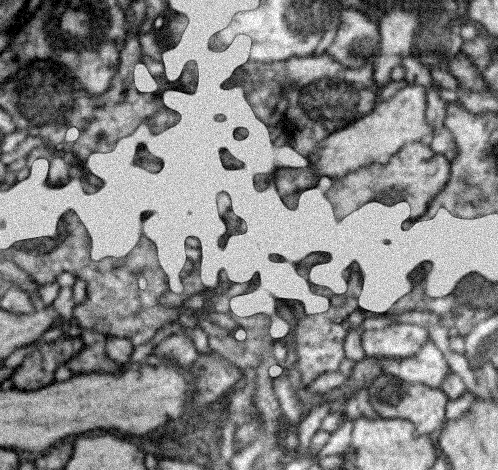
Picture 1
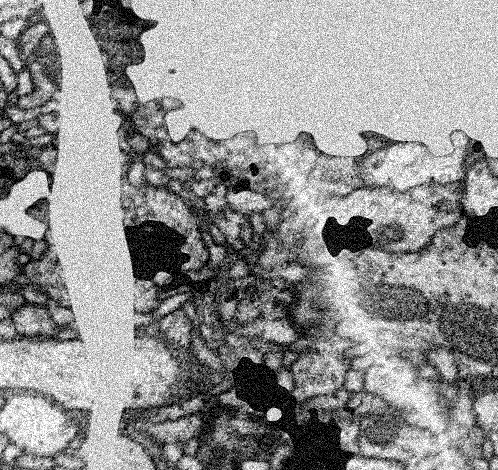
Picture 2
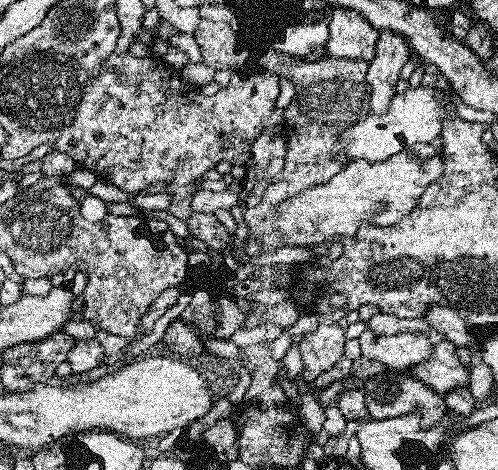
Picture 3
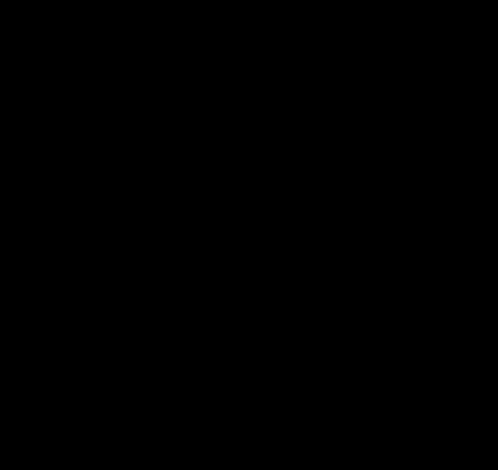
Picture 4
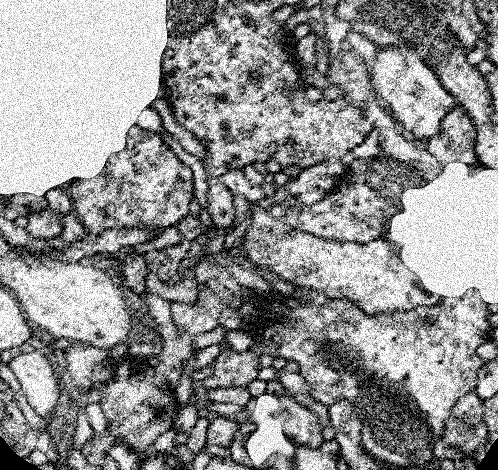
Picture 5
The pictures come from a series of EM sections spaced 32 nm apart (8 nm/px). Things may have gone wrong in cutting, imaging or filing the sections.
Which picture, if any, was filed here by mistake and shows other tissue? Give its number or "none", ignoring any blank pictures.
none

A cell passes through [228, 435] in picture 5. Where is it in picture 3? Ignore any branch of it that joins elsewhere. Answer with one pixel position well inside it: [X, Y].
[352, 404]

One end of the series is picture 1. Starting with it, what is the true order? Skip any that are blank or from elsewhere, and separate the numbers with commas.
1, 2, 3, 5

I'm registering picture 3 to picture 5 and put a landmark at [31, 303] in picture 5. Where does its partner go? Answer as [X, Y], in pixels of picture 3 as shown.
[122, 425]

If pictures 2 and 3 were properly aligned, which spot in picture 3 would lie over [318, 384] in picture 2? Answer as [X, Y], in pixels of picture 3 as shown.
[323, 360]

